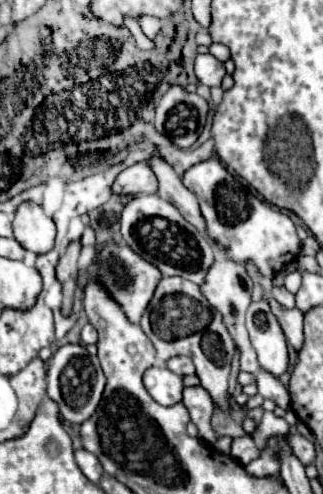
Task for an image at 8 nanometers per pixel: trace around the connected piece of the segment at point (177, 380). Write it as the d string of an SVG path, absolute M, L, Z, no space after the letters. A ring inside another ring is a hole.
M163 365L149 367L143 375L143 385L149 391L149 395L161 405L175 405L181 401L181 377Z

